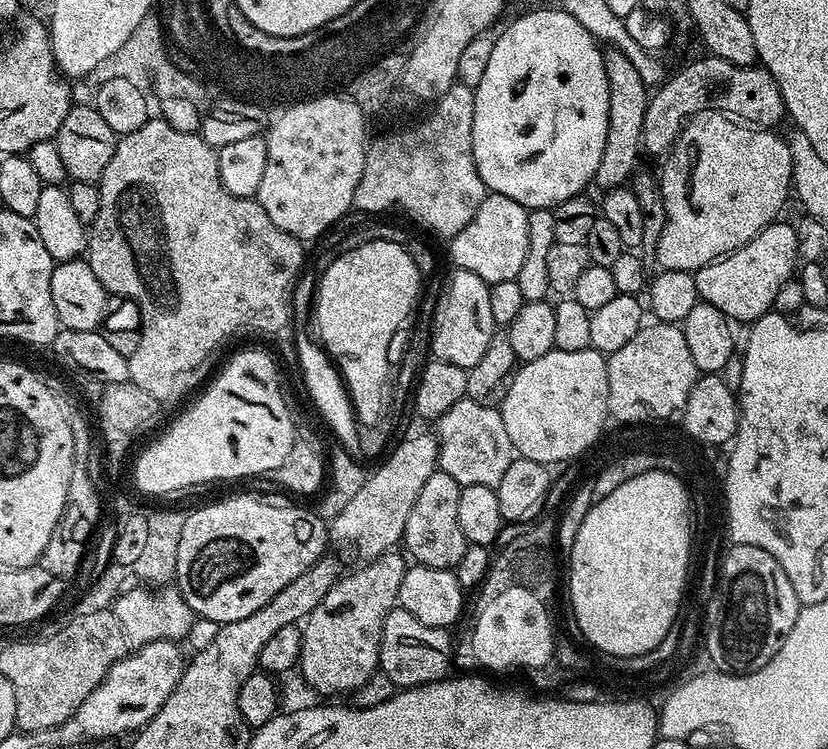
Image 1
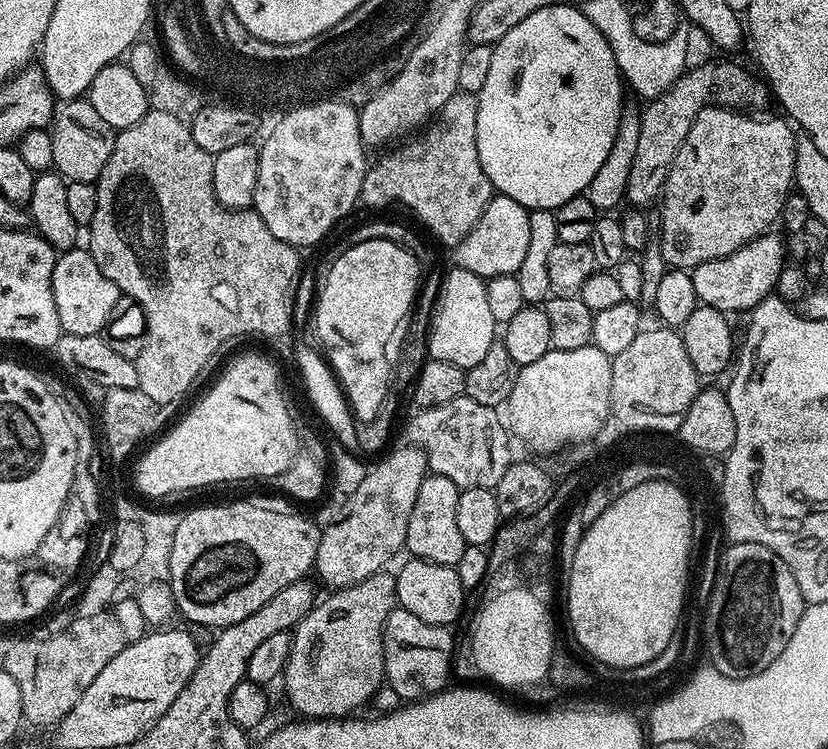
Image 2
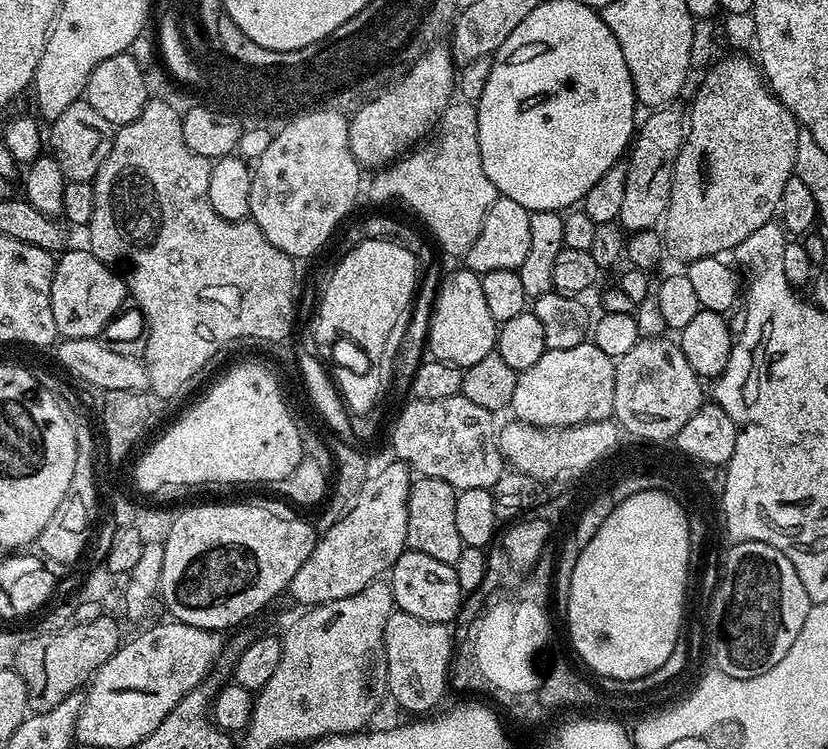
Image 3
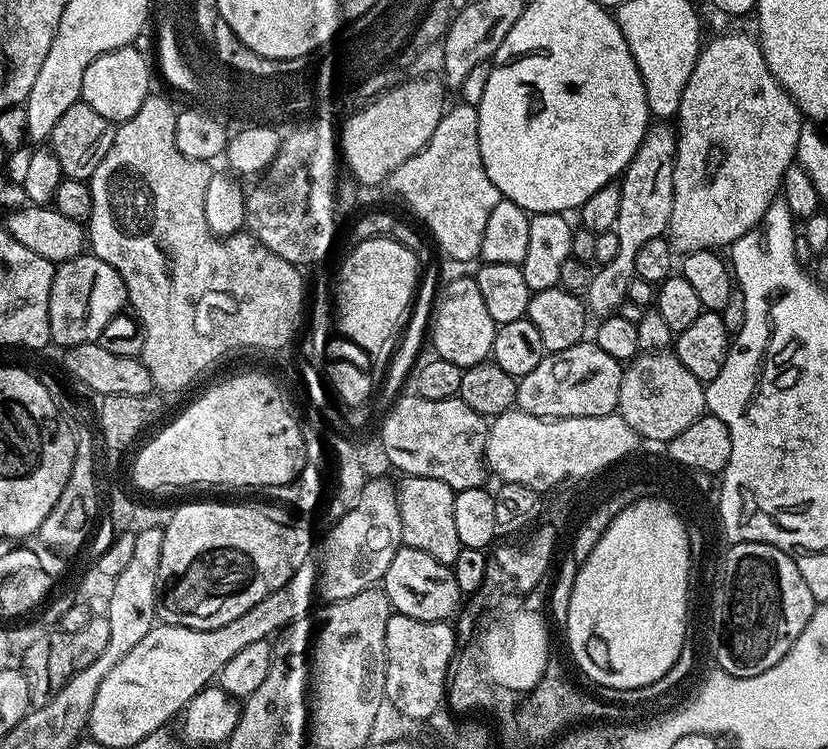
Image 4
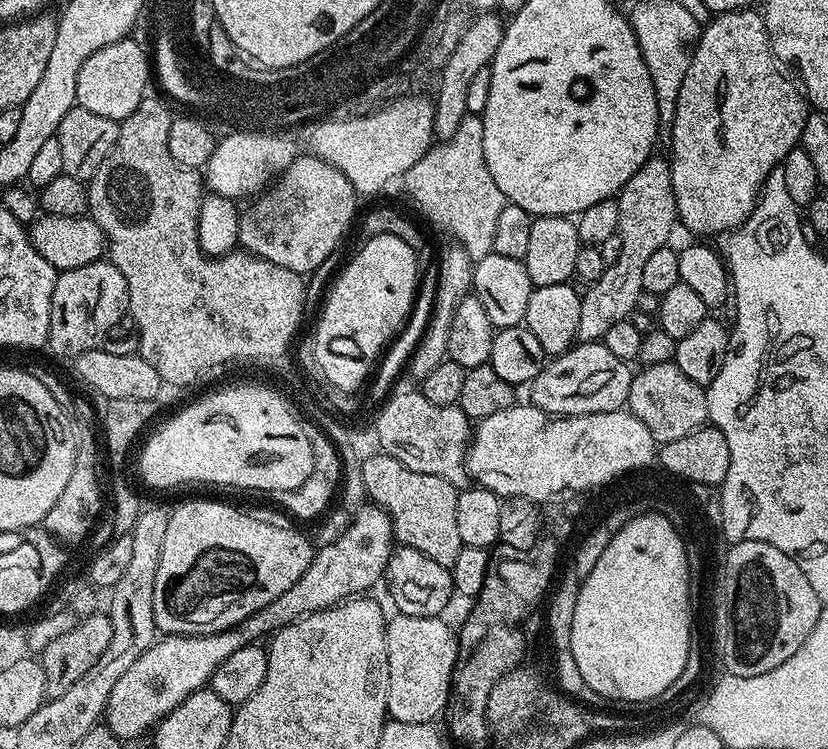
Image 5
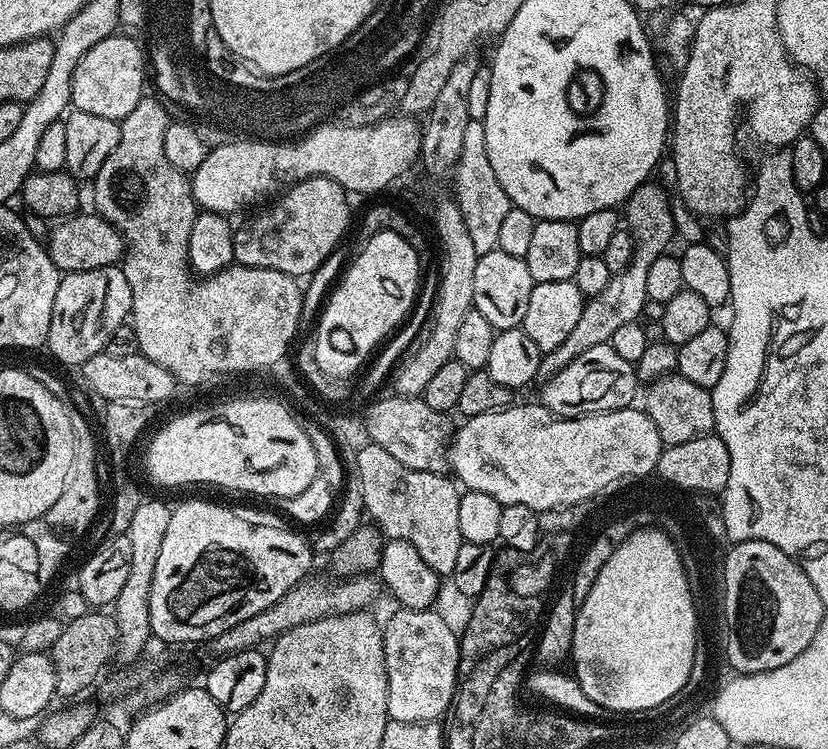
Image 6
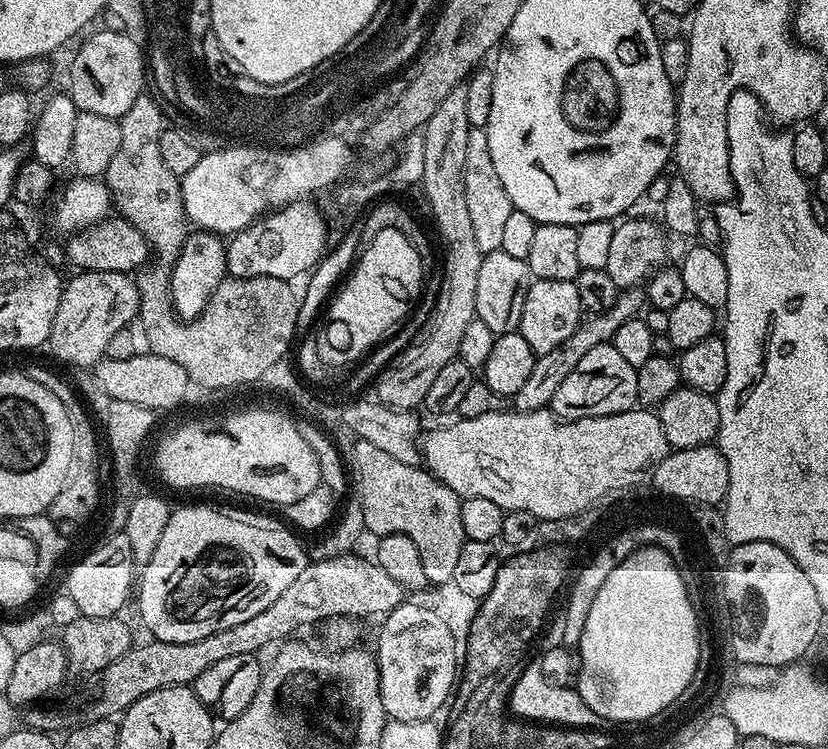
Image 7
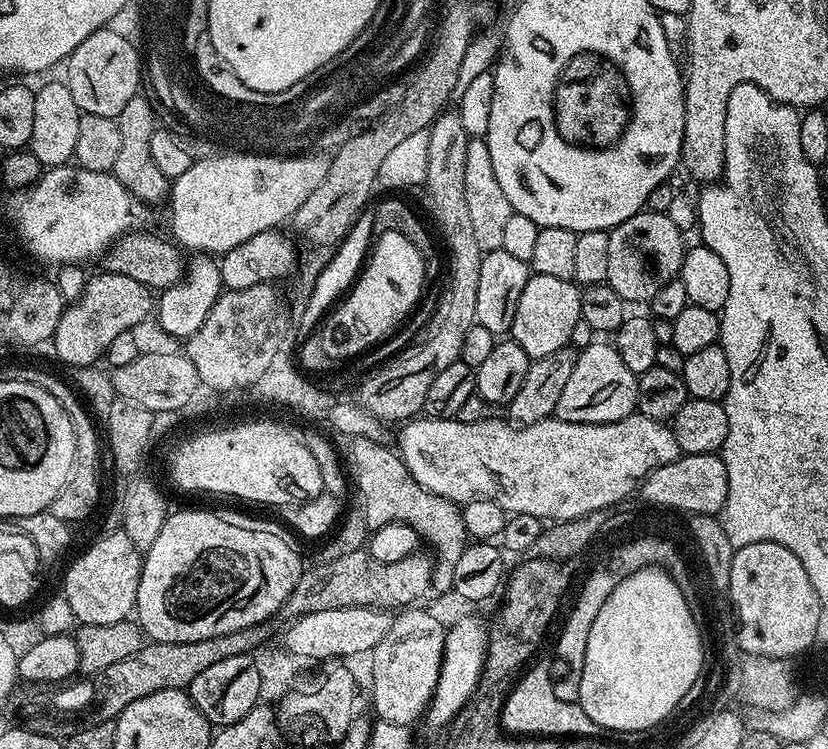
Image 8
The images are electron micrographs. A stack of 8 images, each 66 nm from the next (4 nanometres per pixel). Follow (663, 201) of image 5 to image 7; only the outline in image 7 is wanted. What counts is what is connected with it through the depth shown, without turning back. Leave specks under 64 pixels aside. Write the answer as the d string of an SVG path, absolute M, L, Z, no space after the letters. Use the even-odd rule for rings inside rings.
M621 291L617 295L614 306L610 306L610 310L589 315L580 327L574 330L574 334L570 334L570 338L566 338L566 342L562 342L562 346L550 350L550 354L537 356L534 362L534 370L530 370L530 378L526 378L522 390L518 390L518 394L514 398L515 411L526 412L547 409L551 405L558 386L562 386L562 381L569 376L570 370L574 370L574 366L578 366L578 362L582 358L586 358L586 354L590 354L590 350L594 350L594 346L609 343L613 334L618 330L618 326L622 326L622 322L633 319L641 311L645 300L646 296L643 291Z

